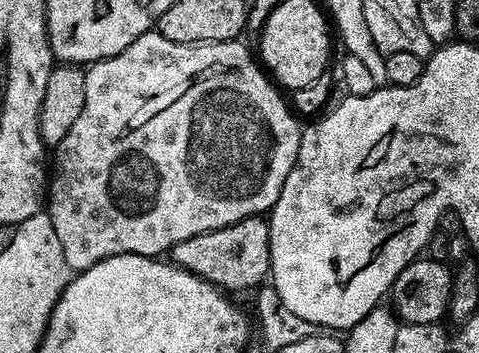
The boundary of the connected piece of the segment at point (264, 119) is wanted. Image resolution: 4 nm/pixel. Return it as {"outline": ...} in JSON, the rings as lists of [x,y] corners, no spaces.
{"outline":[[[151,29],[136,37],[136,41],[128,45],[128,49],[101,59],[98,63],[91,63],[85,68],[84,110],[72,124],[72,130],[64,136],[64,141],[60,141],[60,145],[53,148],[52,170],[48,175],[48,214],[52,229],[56,229],[56,238],[60,240],[60,249],[64,249],[64,261],[68,261],[71,272],[86,271],[100,260],[117,255],[162,257],[173,247],[180,245],[180,241],[188,241],[188,237],[224,229],[242,219],[265,216],[270,208],[276,205],[280,189],[298,156],[302,127],[299,116],[291,110],[287,100],[286,103],[282,100],[283,92],[271,82],[267,72],[259,66],[256,59],[255,63],[242,41],[177,43],[168,41],[168,37]]]}

